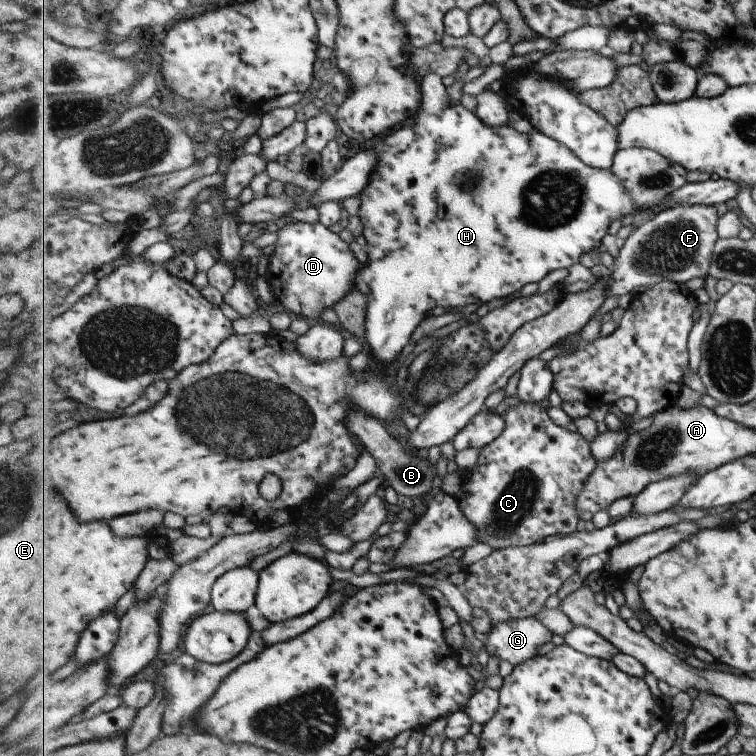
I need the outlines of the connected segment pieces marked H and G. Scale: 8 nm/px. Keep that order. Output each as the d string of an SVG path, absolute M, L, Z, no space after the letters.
M429 74L422 78L421 88L421 110L419 114L405 122L401 127L389 132L387 135L374 140L372 148L379 154L380 165L378 172L373 174L369 188L365 190L360 198L360 211L358 218L362 223L363 235L366 239L365 248L368 251L366 265L373 272L373 279L369 284L370 295L367 305L367 322L365 322L365 332L367 332L366 342L373 348L375 356L381 362L393 362L395 356L401 354L401 350L407 346L411 340L413 332L417 326L427 318L427 312L442 306L447 308L457 308L467 306L467 304L486 304L493 302L497 298L507 298L511 294L525 288L531 282L541 282L547 274L555 272L560 268L569 269L576 265L583 254L591 250L601 249L603 238L609 232L609 226L629 214L637 212L637 202L629 190L623 186L621 178L613 174L612 170L601 170L593 168L588 163L583 162L563 142L543 134L539 130L531 133L517 132L511 126L501 126L501 128L491 128L477 116L476 111L467 110L463 104L453 102L443 78L439 74Z
M535 617L519 618L519 620L505 620L499 624L492 624L484 647L490 656L498 660L507 660L513 667L528 661L539 654L539 648L553 640L553 632L539 622Z

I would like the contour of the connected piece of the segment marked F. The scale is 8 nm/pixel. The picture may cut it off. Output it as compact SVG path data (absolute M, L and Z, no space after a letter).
M677 204L635 228L621 244L618 257L610 269L607 298L661 284L665 280L688 283L694 278L706 278L712 265L713 252L720 238L715 205Z

